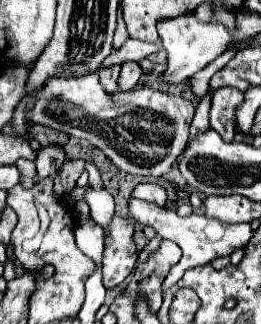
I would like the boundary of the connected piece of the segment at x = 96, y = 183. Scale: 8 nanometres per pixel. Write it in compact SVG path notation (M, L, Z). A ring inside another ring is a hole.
M87 161L85 167L87 167L87 173L89 173L89 185L91 185L91 189L103 189L103 181L99 177L97 167L91 161Z

